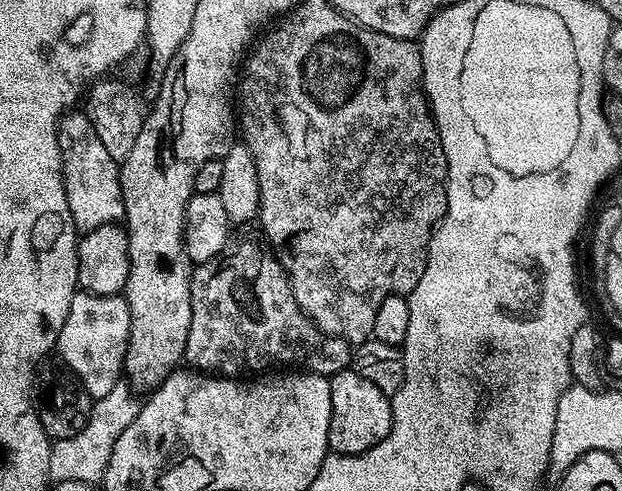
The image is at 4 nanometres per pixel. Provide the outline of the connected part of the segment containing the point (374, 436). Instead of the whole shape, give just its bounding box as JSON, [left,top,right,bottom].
[329,367,393,455]

